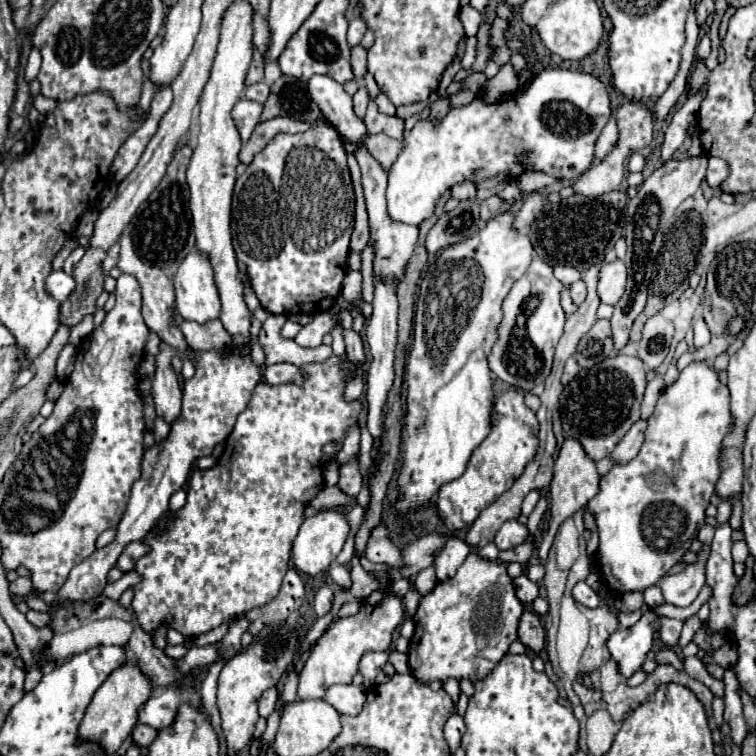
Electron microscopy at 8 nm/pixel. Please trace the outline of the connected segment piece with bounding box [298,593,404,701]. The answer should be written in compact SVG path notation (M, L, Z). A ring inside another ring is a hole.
M374 593L372 597L362 601L362 609L354 617L338 619L334 625L318 639L312 649L310 659L306 661L300 681L298 681L298 697L300 699L324 699L326 689L332 685L350 685L352 677L358 671L358 661L368 649L388 651L392 647L394 631L404 619L402 599L390 593Z

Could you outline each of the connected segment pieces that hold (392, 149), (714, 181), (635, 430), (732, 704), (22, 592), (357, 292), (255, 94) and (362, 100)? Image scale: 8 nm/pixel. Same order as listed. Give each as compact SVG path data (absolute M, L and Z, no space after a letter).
M384 133L380 135L368 135L362 139L362 147L368 149L368 153L382 165L382 169L388 173L398 159L398 155L404 149L404 141L400 143L398 139L392 139Z
M710 157L710 165L708 165L708 173L706 173L706 181L712 189L718 189L724 179L728 177L730 173L730 165L724 161L724 159L718 159L718 157Z
M636 421L632 427L630 427L630 431L624 435L624 439L616 445L616 449L612 451L612 461L614 463L618 463L618 465L626 465L626 463L630 463L636 455L638 455L638 451L640 451L640 445L642 445L642 441L644 441L644 429L646 429L646 421Z
M732 669L724 671L726 695L724 695L724 721L730 725L732 741L740 745L746 737L746 723L742 717L742 699L740 699L740 681Z
M18 577L16 581L10 583L10 593L16 597L28 597L32 593L32 581L28 577Z
M348 271L342 281L342 293L340 297L344 301L360 301L362 299L362 275L358 271Z
M254 83L254 85L246 87L246 99L256 101L256 103L260 103L260 105L266 103L268 95L270 95L270 87L268 87L266 83Z
M360 85L360 89L356 91L356 95L352 99L354 99L354 113L356 113L356 117L364 119L366 105L368 105L368 91L366 91L366 87Z

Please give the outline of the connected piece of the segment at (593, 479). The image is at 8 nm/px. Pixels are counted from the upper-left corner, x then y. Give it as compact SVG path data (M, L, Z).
M568 437L560 449L560 455L554 463L554 477L552 477L552 483L550 483L550 521L548 521L548 529L544 531L544 537L542 537L542 543L538 547L538 557L540 561L544 563L548 559L548 551L552 547L552 541L554 541L554 535L558 531L558 527L564 523L564 519L572 517L578 509L586 507L586 503L598 493L600 489L600 475L596 471L596 463L588 457L588 453L584 451L584 447Z

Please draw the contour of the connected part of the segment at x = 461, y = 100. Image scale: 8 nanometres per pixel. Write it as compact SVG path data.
M462 88L459 92L450 98L450 108L460 108L470 104L476 95L466 88Z

